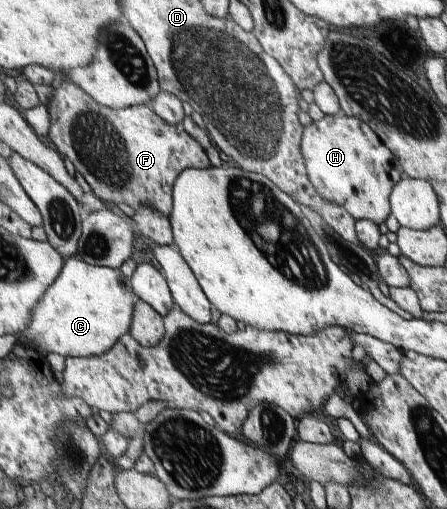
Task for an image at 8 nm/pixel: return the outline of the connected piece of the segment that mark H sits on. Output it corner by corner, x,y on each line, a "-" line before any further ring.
346,114
325,115
322,120
313,121
312,125
306,127
301,139
301,152
305,158
309,178
324,199
343,205
355,220
368,218
380,225
388,219
388,215
392,213
389,197
393,193
393,187
404,176
403,165
369,124

